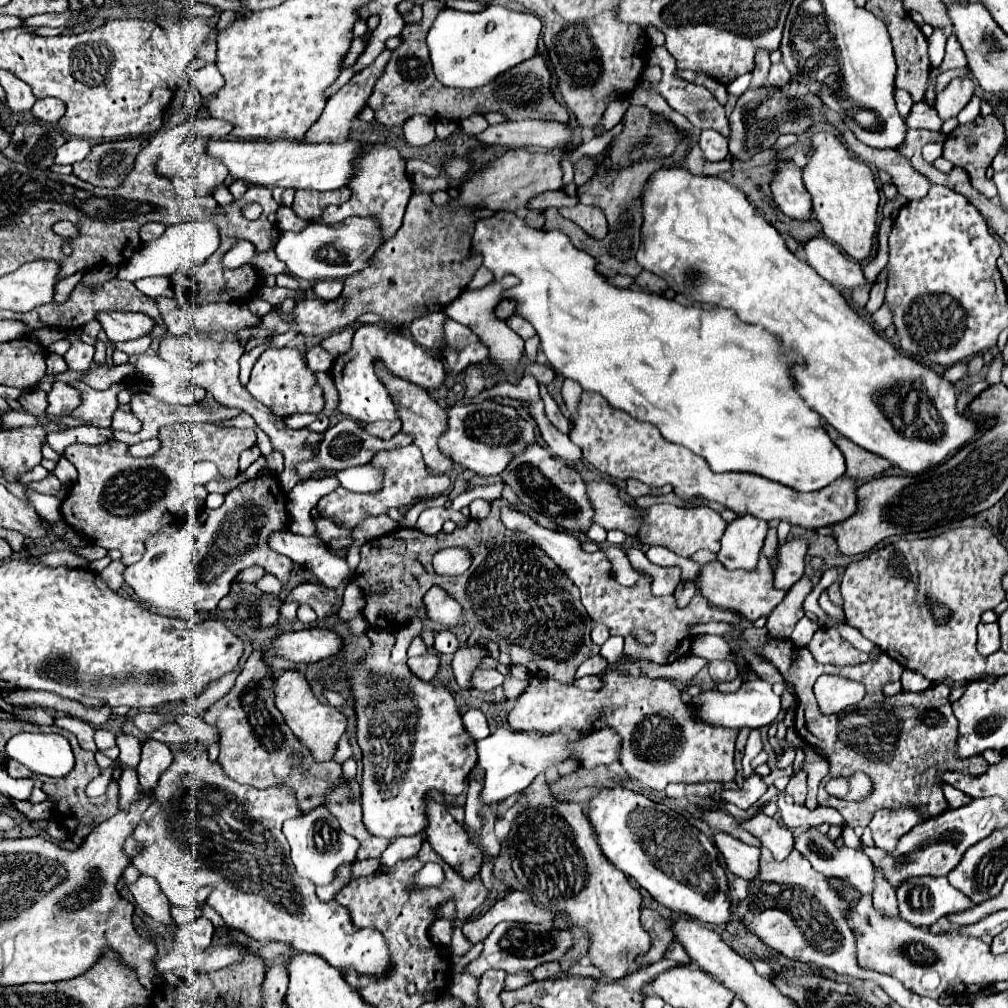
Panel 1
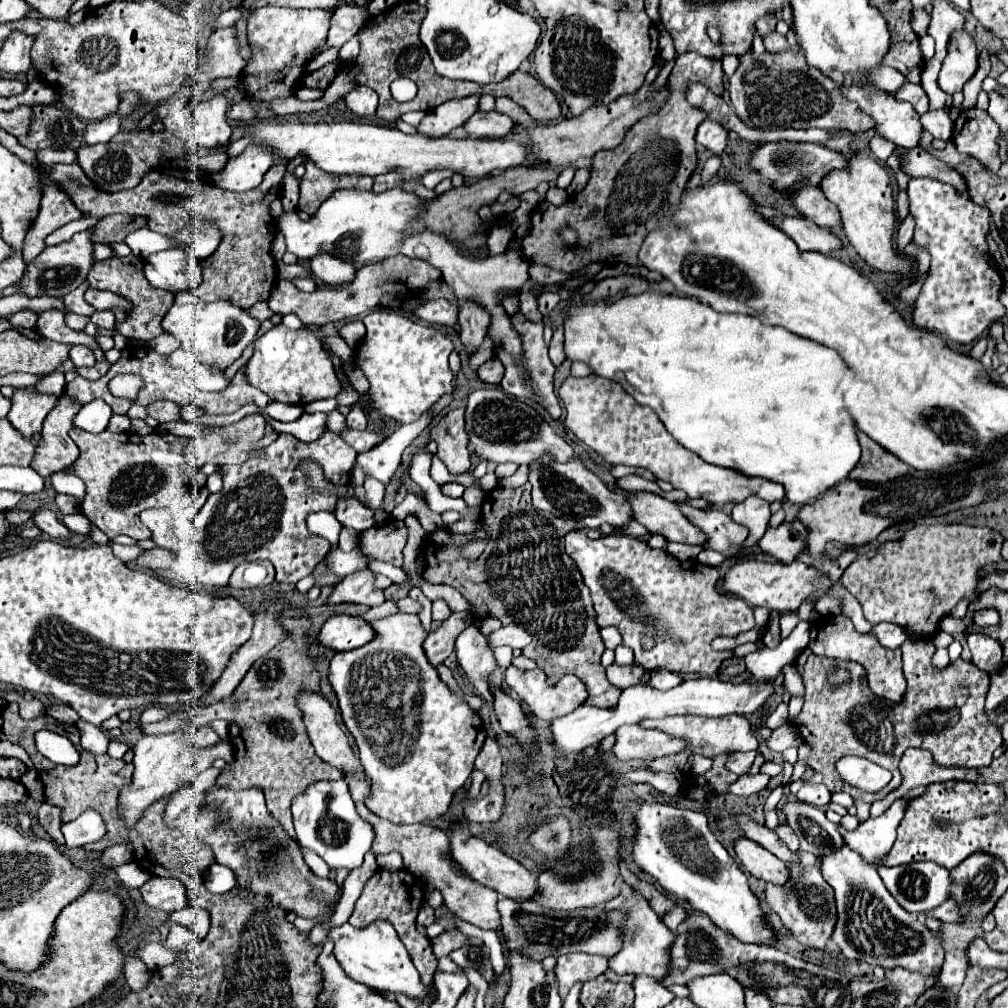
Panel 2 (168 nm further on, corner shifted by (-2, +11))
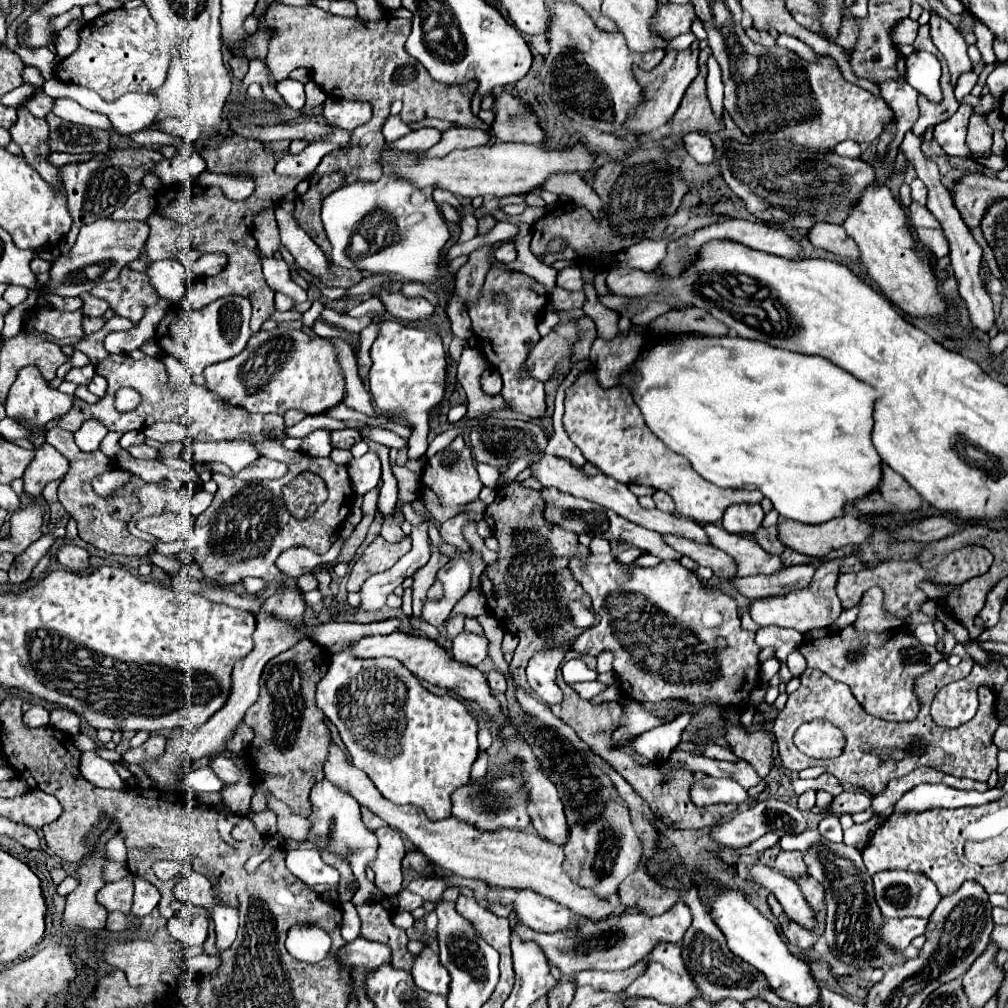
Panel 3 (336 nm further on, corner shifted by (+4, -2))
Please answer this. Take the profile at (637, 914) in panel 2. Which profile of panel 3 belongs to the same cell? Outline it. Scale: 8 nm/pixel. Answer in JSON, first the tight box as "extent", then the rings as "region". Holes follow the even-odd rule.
{"extent":[624,943,700,1007],"region":[[[660,943],[656,945],[656,949],[652,951],[652,955],[646,957],[648,961],[648,969],[644,975],[640,975],[624,993],[632,999],[636,997],[650,997],[656,999],[660,1003],[666,1003],[670,1007],[684,1007],[690,1005],[696,997],[700,997],[700,989],[696,987],[696,983],[692,983],[692,975],[688,973],[684,959],[682,959],[682,951],[680,945],[672,945],[672,943]]]}

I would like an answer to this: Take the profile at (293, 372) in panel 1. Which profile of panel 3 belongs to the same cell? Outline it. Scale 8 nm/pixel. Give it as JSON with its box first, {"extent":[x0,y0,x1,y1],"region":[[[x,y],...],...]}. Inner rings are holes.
{"extent":[206,329,344,415],"region":[[[302,329],[258,331],[240,355],[206,367],[206,387],[250,413],[284,415],[288,409],[300,409],[308,415],[318,415],[344,399],[344,373],[336,355],[330,339],[308,335]]]}

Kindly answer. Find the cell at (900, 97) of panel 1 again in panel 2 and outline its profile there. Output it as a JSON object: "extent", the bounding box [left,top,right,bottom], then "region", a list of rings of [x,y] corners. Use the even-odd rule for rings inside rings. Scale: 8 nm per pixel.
{"extent":[872,66,906,94],"region":[[[884,66],[884,70],[878,68],[872,76],[876,76],[874,82],[876,82],[882,90],[890,90],[892,94],[896,94],[896,90],[900,90],[900,86],[906,82],[906,78],[904,78],[898,70],[888,68],[888,66]]]}

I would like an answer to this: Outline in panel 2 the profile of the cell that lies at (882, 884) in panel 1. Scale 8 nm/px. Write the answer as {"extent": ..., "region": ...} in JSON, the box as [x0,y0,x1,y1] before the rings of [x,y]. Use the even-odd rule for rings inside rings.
{"extent":[840,786,924,868],"region":[[[924,786],[914,788],[908,796],[896,800],[882,816],[878,818],[868,818],[864,824],[860,824],[854,832],[848,832],[840,826],[840,832],[844,834],[844,840],[848,842],[848,846],[858,852],[860,856],[866,856],[866,862],[870,862],[870,866],[880,868],[882,866],[882,858],[886,858],[886,854],[890,852],[894,840],[896,840],[896,828],[904,816],[904,808],[906,802],[910,798],[916,798],[924,792]]]}

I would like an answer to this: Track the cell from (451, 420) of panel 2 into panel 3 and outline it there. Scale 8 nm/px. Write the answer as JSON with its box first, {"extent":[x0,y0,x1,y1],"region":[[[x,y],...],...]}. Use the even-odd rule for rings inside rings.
{"extent":[420,437,484,523],"region":[[[456,437],[444,453],[436,453],[430,461],[426,461],[426,471],[420,477],[420,485],[422,485],[420,499],[424,499],[424,505],[440,523],[462,513],[468,503],[478,499],[484,487],[482,481],[478,479],[472,455],[468,453],[462,437]]]}

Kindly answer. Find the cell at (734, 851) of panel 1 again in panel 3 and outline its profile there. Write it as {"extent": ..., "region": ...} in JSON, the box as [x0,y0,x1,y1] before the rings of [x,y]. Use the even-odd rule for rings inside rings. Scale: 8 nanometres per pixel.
{"extent":[750,865,816,929],"region":[[[754,865],[750,869],[750,875],[756,883],[760,883],[764,889],[768,889],[770,893],[776,895],[776,899],[780,901],[780,905],[784,907],[786,915],[792,921],[796,921],[798,925],[802,925],[806,929],[816,927],[814,911],[808,905],[808,901],[804,899],[796,881],[792,881],[792,879],[784,877],[782,873],[778,873],[776,869],[770,869],[770,867],[764,867],[764,865]]]}

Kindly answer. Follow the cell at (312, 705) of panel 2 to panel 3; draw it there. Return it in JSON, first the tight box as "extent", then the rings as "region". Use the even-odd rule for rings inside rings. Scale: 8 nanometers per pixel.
{"extent":[324,745,626,919],"region":[[[336,745],[330,747],[328,761],[324,765],[326,777],[354,795],[362,807],[368,807],[372,813],[376,813],[380,819],[384,819],[390,827],[404,833],[418,851],[422,851],[434,865],[438,865],[444,871],[450,871],[460,877],[480,879],[486,881],[492,887],[502,889],[532,889],[556,903],[566,905],[576,915],[588,915],[588,919],[610,919],[616,915],[626,913],[624,905],[612,907],[606,899],[598,899],[594,891],[588,891],[574,883],[570,875],[562,869],[566,855],[560,845],[554,845],[546,839],[540,839],[538,835],[530,831],[516,831],[516,829],[498,829],[498,831],[478,831],[476,827],[468,823],[460,823],[458,819],[440,819],[432,821],[420,811],[420,807],[412,805],[394,805],[388,799],[380,795],[376,785],[370,783],[368,775],[364,771],[356,769],[344,751]]]}

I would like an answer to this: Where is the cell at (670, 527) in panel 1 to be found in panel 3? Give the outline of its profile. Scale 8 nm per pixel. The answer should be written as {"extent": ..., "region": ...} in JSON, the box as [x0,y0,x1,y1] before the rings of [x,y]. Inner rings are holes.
{"extent":[704,525,786,577],"region":[[[704,525],[714,547],[726,551],[738,563],[738,577],[774,575],[786,565],[778,555],[764,551],[750,535],[732,535],[718,525]]]}

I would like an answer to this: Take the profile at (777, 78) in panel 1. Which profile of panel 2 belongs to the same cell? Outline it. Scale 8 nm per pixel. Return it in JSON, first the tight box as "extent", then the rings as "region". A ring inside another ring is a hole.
{"extent":[764,32,788,54],"region":[[[772,32],[772,34],[766,36],[764,46],[766,46],[766,50],[768,50],[769,53],[774,54],[786,50],[786,48],[788,48],[788,42],[784,42],[784,38],[782,38],[778,32]]]}

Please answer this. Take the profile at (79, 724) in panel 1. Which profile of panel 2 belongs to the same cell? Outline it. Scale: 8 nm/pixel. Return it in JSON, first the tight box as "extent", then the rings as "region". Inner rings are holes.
{"extent":[46,704,80,724],"region":[[[52,704],[50,708],[46,708],[46,714],[52,716],[54,720],[62,722],[62,724],[76,724],[80,720],[78,714],[66,704]]]}

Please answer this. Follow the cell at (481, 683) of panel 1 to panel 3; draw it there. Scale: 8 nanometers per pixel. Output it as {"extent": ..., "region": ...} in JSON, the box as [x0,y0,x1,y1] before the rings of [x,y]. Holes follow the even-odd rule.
{"extent":[452,629,490,667],"region":[[[464,629],[460,635],[456,635],[456,639],[452,639],[452,657],[460,663],[476,667],[488,657],[488,645],[490,641],[484,635],[476,635]]]}

